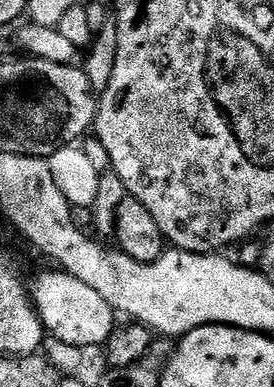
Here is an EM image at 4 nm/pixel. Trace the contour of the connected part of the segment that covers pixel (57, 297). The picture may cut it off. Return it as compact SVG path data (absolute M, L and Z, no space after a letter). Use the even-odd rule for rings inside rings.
M55 271L42 273L30 284L32 302L36 305L40 321L44 323L45 333L83 350L89 350L95 344L107 345L118 324L117 313L106 302L106 298L98 294L98 290L86 286L86 282L78 282L78 278L74 278L69 272Z

